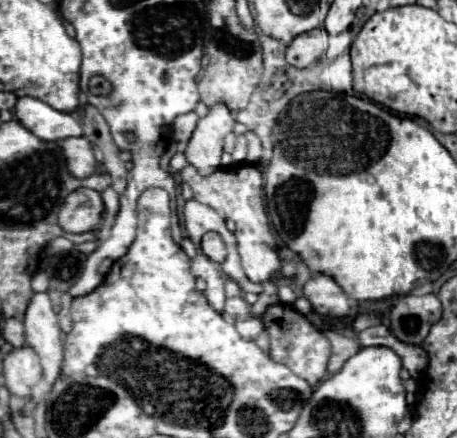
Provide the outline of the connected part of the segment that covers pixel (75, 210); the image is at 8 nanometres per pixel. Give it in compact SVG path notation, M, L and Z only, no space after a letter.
M79 188L67 196L61 204L59 226L65 232L81 234L103 228L103 200L101 194L91 188Z

